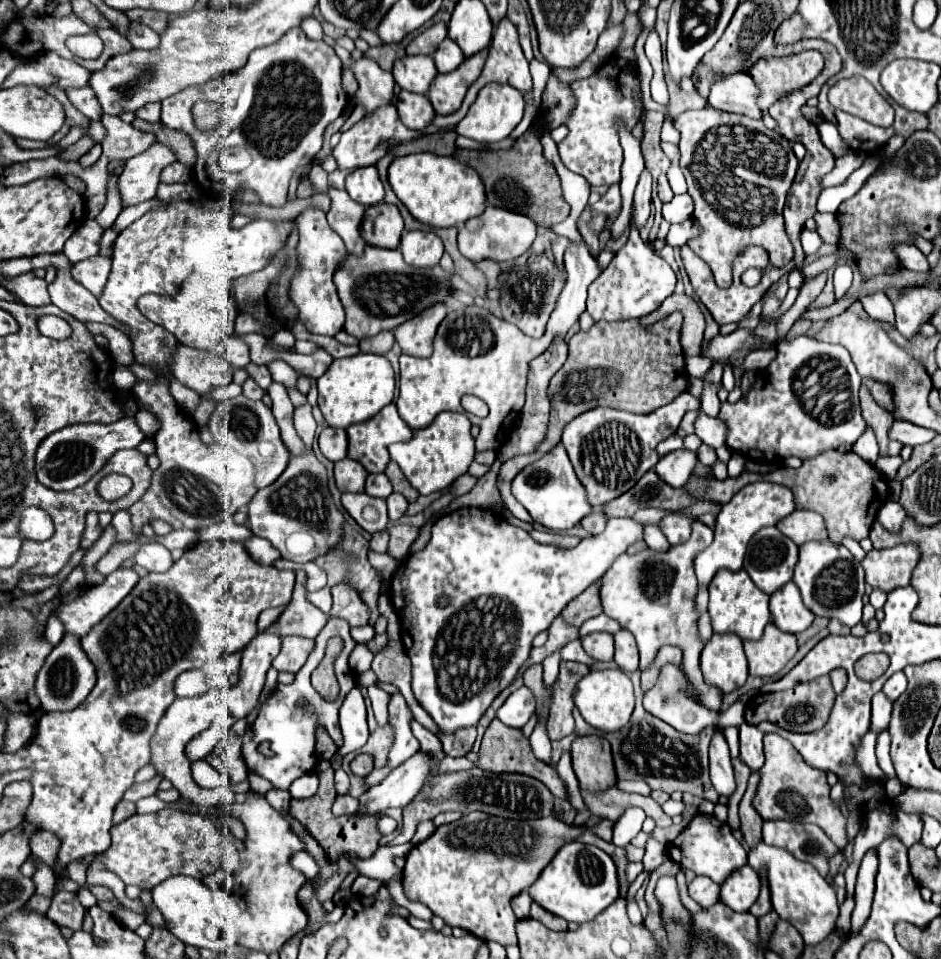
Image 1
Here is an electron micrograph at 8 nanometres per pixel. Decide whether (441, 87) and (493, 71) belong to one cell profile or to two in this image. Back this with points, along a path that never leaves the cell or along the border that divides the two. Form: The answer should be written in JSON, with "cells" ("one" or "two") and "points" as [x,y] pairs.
{"cells":"two","points":[[436,115],[449,116],[459,110],[469,87],[479,78],[485,66],[489,47]]}

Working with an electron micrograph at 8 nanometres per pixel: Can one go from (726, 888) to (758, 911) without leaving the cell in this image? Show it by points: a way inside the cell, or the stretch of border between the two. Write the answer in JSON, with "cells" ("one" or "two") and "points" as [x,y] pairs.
{"cells":"two","points":[[749,912],[749,909],[755,904],[755,901],[757,900],[757,897],[760,893],[760,873]]}

